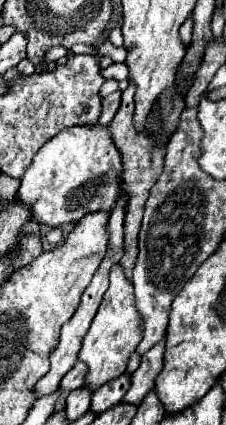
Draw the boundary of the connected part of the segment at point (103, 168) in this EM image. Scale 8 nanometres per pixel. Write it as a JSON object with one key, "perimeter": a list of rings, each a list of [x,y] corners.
{"perimeter":[[[76,125],[60,131],[34,155],[32,165],[22,175],[22,185],[18,189],[18,199],[30,203],[34,211],[34,221],[46,223],[50,227],[60,227],[64,223],[78,223],[84,215],[94,211],[110,211],[122,193],[122,153],[112,139],[108,125]]]}

